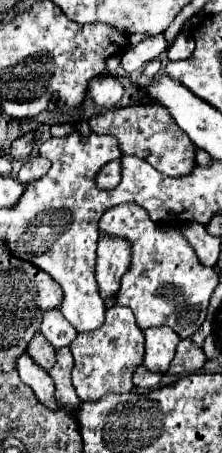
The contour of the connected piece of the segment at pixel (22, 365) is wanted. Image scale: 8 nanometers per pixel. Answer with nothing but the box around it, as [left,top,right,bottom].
[16,353,58,409]

